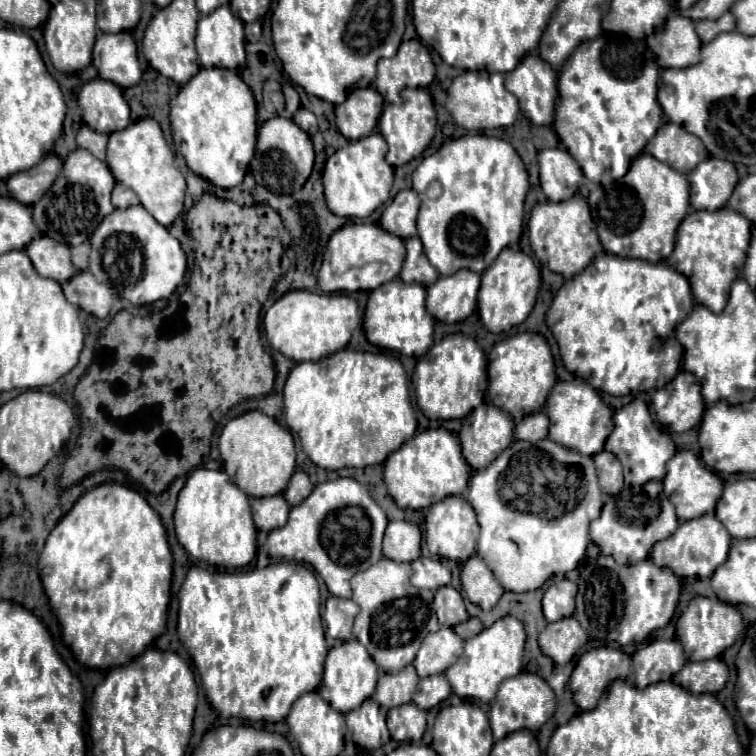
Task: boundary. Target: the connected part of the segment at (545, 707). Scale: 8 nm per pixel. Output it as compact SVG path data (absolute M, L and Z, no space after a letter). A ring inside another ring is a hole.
M520 673L512 679L504 679L504 683L500 683L498 695L490 705L490 725L494 731L494 739L502 739L506 733L518 731L518 729L530 729L530 731L538 731L554 713L556 709L556 699L554 699L554 691L550 689L550 685L534 675L534 673Z

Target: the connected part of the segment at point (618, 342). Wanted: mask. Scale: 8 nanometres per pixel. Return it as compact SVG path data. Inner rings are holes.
M610 253L594 257L594 261L574 279L566 281L546 313L546 325L558 343L564 367L580 375L588 385L608 395L637 394L663 388L680 371L684 357L682 345L674 337L674 329L694 307L690 283L684 275L662 263L648 263L642 259L622 259Z

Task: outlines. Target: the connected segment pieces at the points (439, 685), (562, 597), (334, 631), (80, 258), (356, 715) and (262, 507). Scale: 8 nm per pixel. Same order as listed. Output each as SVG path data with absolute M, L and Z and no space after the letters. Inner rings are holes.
M430 675L428 679L420 679L418 689L414 693L414 703L420 709L432 709L442 703L450 695L450 683L444 675Z
M558 579L552 583L544 597L542 597L542 609L548 623L556 619L564 619L574 613L574 599L576 599L576 583L570 579Z
M328 597L324 607L324 625L326 635L332 639L346 641L352 635L352 623L358 615L358 605L352 599L340 599L340 597Z
M82 243L80 247L72 247L72 263L78 269L88 269L88 255L90 255L90 243Z
M366 699L358 709L346 713L346 723L348 729L352 731L356 745L364 749L378 749L382 745L378 715L380 715L380 707L374 699Z
M282 495L252 499L252 519L260 531L268 533L272 529L284 527L284 523L288 521L288 511L290 505Z

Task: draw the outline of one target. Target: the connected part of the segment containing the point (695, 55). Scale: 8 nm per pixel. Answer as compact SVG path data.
M672 15L664 27L646 37L648 47L656 53L660 67L690 67L700 61L700 39L694 23L686 17Z

